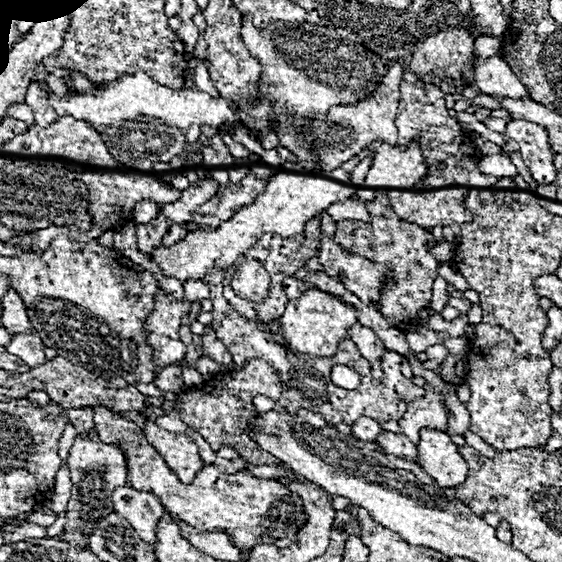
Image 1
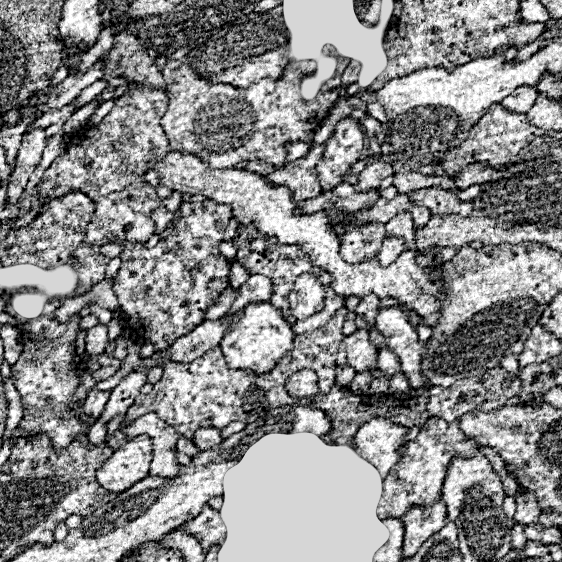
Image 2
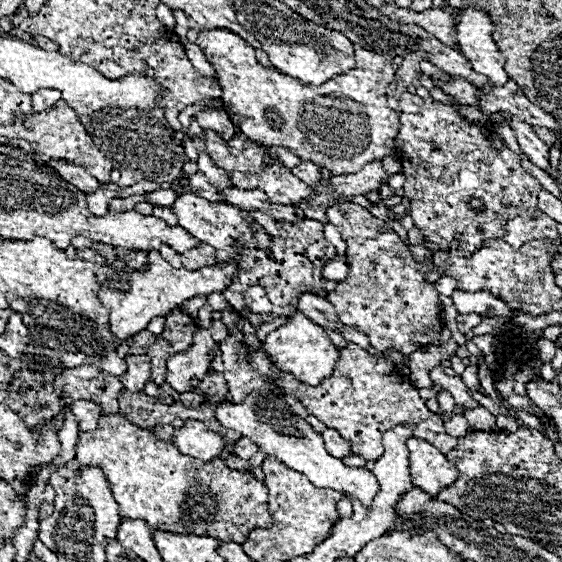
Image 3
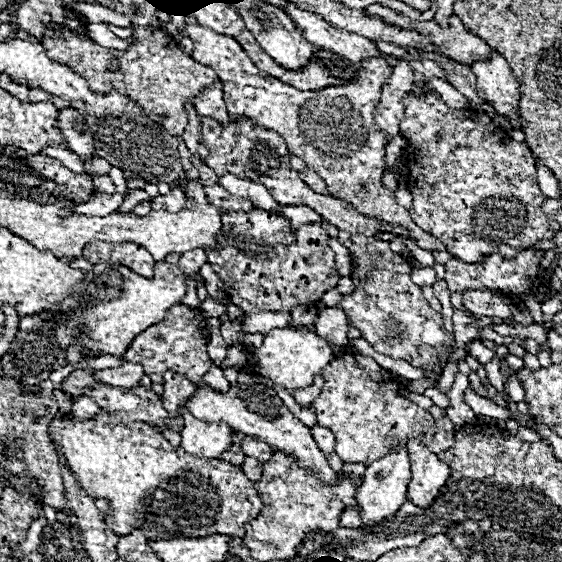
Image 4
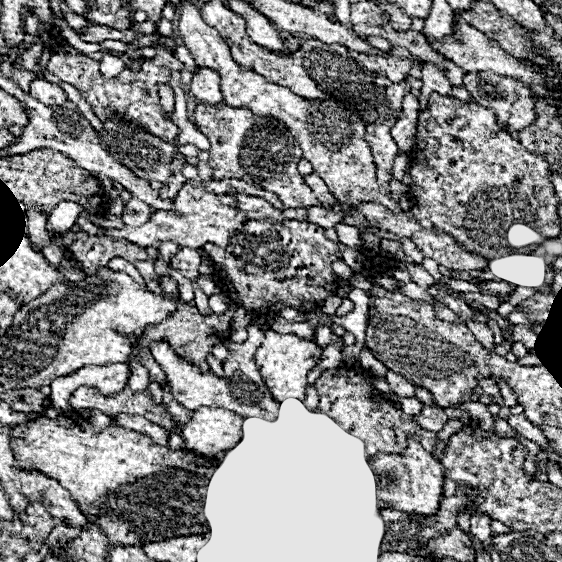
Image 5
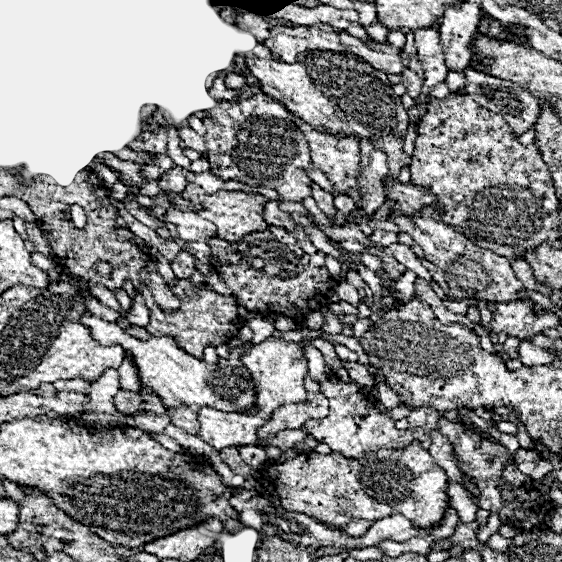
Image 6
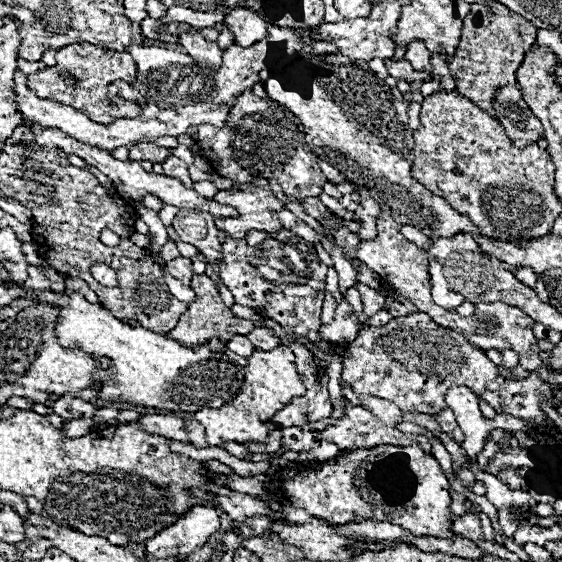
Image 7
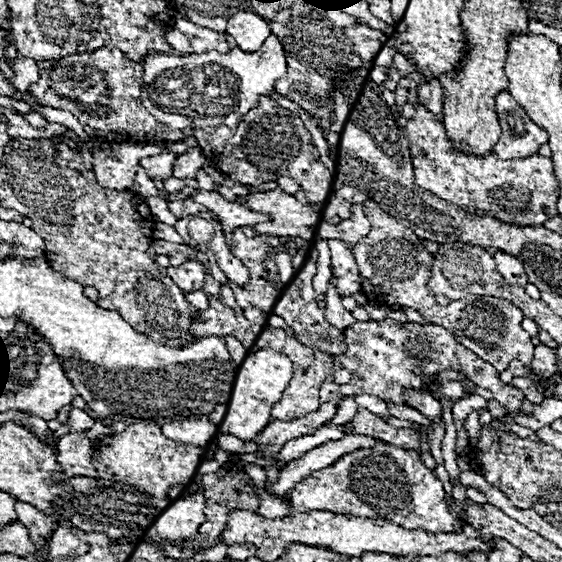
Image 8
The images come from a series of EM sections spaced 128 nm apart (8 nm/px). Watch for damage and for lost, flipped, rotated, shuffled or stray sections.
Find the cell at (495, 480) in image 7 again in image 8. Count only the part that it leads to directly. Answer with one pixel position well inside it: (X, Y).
(404, 413)

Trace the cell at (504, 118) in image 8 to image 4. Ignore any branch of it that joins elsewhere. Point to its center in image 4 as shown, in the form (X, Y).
(495, 82)

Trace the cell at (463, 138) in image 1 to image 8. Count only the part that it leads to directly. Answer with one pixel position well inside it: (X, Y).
(518, 192)

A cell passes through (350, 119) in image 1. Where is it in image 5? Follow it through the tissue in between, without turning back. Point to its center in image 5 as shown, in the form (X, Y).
(333, 138)

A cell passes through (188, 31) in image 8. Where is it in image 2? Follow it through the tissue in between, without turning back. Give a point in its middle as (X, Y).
(344, 146)

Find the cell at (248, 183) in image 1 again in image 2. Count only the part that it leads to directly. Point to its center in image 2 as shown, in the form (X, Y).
(361, 242)

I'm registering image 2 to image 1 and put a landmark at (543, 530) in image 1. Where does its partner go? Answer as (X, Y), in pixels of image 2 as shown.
(18, 535)

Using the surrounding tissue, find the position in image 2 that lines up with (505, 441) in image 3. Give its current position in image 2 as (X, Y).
(56, 441)

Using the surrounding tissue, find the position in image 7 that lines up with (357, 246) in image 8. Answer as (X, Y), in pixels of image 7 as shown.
(367, 251)

